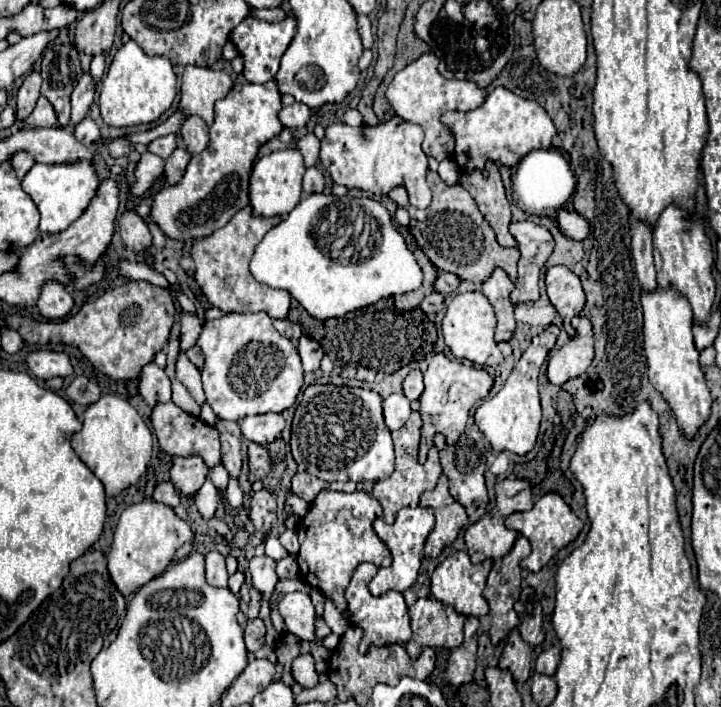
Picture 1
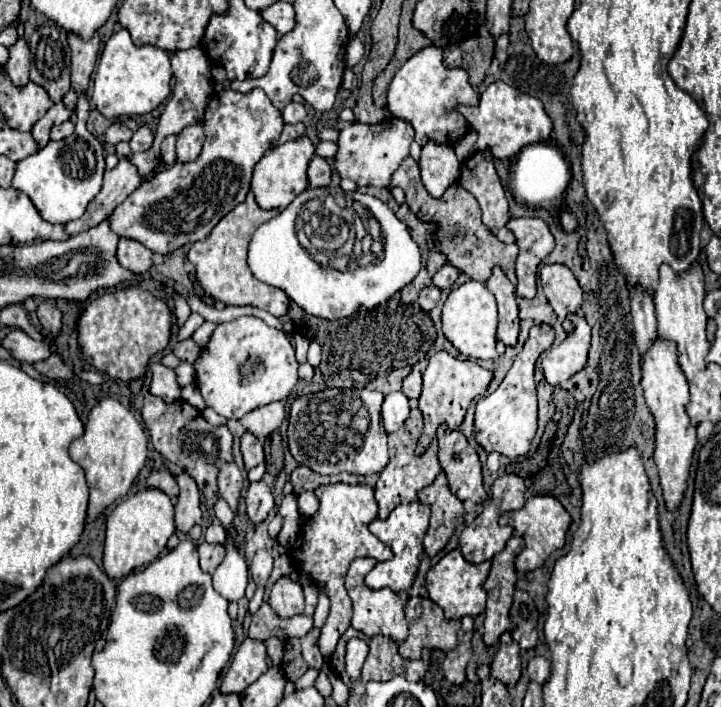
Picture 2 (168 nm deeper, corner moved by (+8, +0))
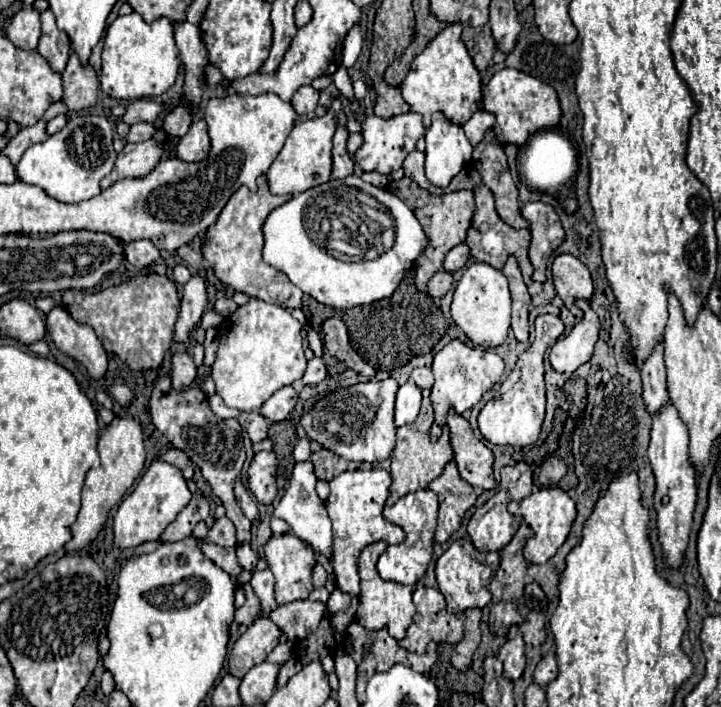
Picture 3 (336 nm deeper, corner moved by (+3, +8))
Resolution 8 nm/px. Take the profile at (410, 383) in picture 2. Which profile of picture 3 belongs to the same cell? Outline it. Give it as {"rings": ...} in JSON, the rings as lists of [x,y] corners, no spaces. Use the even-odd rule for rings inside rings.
{"rings":[[[423,366],[423,368],[415,368],[415,370],[411,372],[411,380],[413,380],[421,390],[433,386],[433,374],[431,374],[431,370],[425,368],[425,366]]]}

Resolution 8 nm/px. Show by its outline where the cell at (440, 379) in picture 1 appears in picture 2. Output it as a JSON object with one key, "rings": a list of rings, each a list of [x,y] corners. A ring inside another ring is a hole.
{"rings":[[[438,352],[434,358],[430,358],[426,370],[424,370],[424,386],[422,386],[422,396],[420,396],[420,412],[424,414],[424,432],[418,440],[416,454],[424,454],[432,438],[436,436],[436,428],[440,424],[448,424],[450,430],[460,428],[464,414],[468,406],[472,404],[474,398],[480,398],[486,394],[488,384],[492,382],[494,374],[482,366],[478,366],[474,360],[458,360],[450,356],[448,352]]]}

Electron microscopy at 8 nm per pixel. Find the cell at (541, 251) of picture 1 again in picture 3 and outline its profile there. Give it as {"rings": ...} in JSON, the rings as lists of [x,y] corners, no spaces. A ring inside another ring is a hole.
{"rings":[[[529,202],[521,208],[521,216],[531,224],[531,246],[529,260],[533,264],[533,280],[545,282],[547,262],[553,254],[553,240],[557,246],[565,240],[565,232],[557,212],[543,202]]]}

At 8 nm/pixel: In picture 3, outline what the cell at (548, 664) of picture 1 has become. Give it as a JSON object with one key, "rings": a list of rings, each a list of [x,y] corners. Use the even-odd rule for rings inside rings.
{"rings":[[[545,654],[545,656],[539,660],[533,678],[535,678],[535,682],[541,684],[541,686],[547,686],[551,680],[557,678],[557,660],[555,660],[555,654]]]}

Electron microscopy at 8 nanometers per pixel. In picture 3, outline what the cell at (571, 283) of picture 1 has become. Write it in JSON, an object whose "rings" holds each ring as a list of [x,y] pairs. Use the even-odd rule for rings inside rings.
{"rings":[[[559,254],[553,260],[553,284],[555,292],[561,296],[561,300],[567,304],[567,308],[579,300],[585,298],[589,300],[593,294],[593,282],[587,266],[579,262],[571,254]]]}

